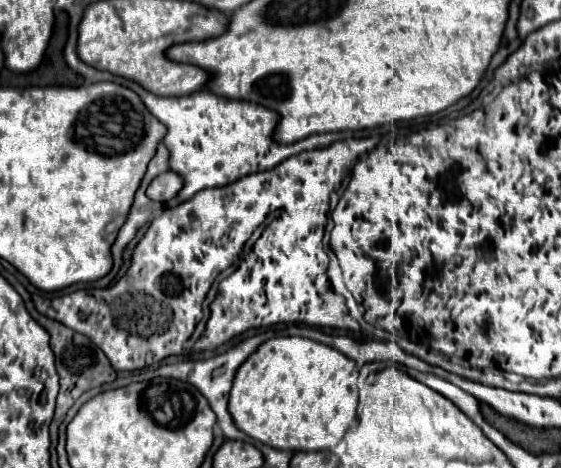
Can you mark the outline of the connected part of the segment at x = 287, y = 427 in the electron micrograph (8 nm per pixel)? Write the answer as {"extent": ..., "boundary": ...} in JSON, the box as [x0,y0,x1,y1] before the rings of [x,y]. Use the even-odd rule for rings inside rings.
{"extent":[229,337,357,451],"boundary":[[[305,337],[265,341],[237,371],[229,413],[243,433],[273,449],[329,451],[357,417],[357,365],[333,347]]]}

